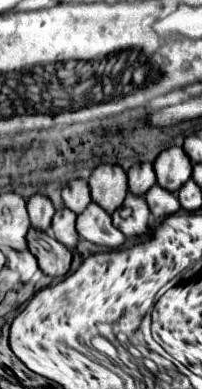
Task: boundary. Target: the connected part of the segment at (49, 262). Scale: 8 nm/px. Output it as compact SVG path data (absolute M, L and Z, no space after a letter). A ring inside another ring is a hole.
M49 237L49 249L41 247L39 243L31 243L33 247L29 251L33 251L33 255L39 261L39 269L49 275L49 277L61 277L69 271L71 267L71 251L61 245L57 239Z

